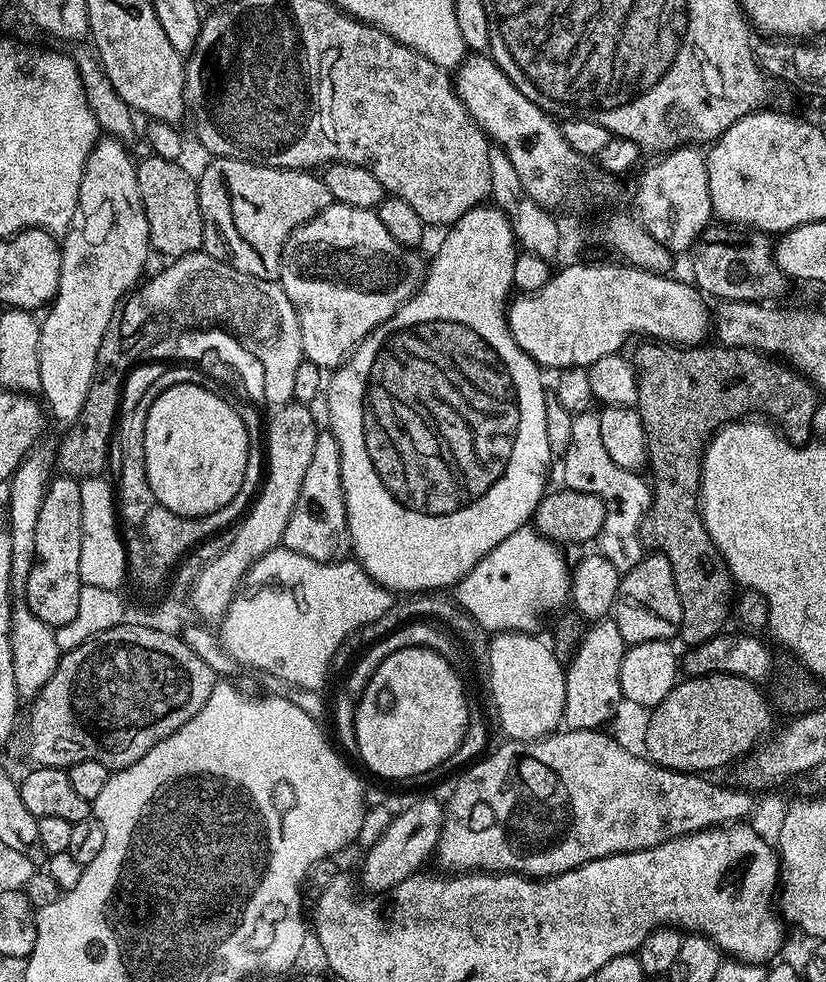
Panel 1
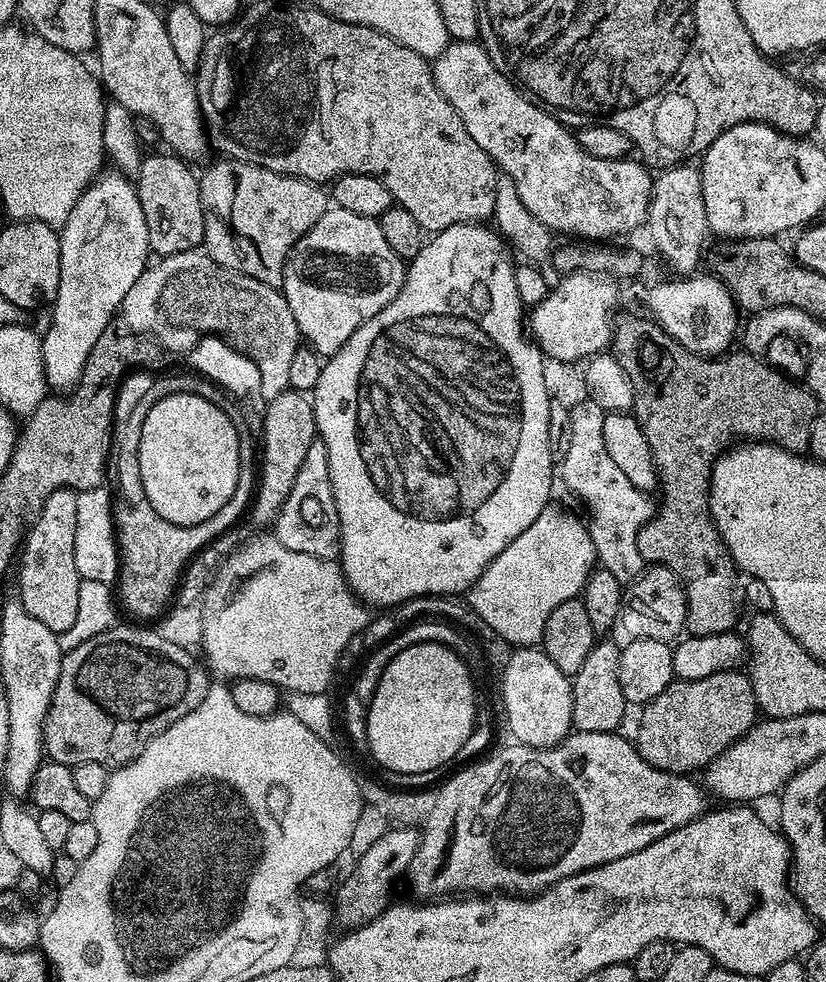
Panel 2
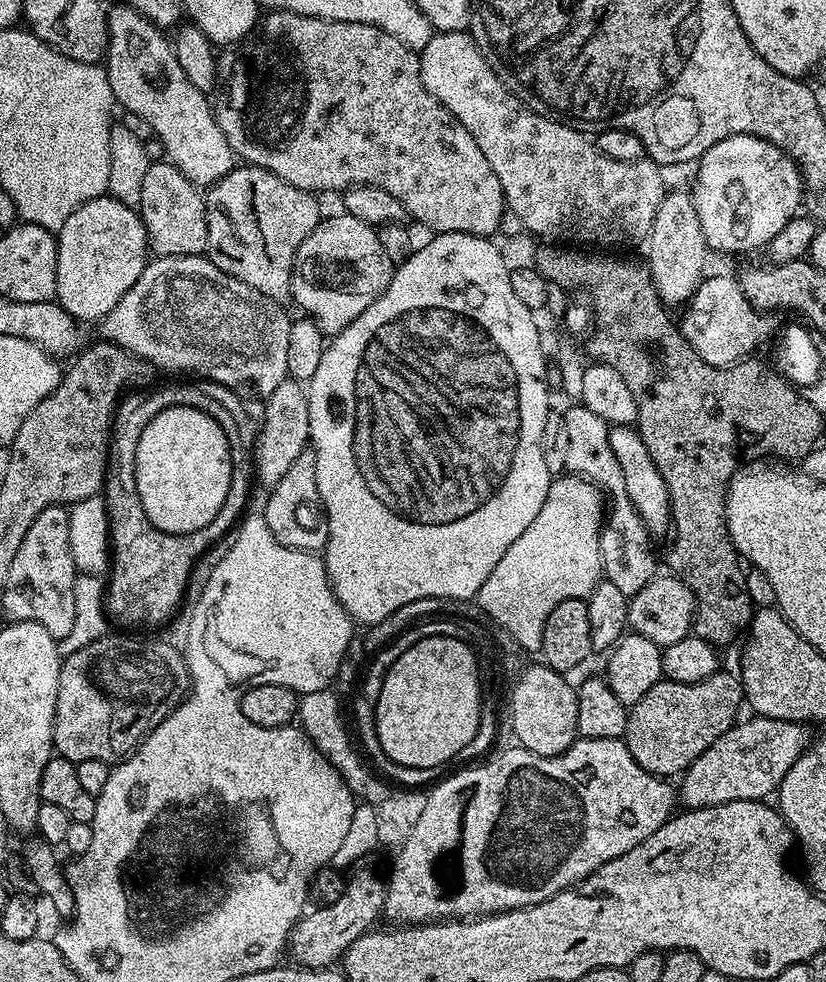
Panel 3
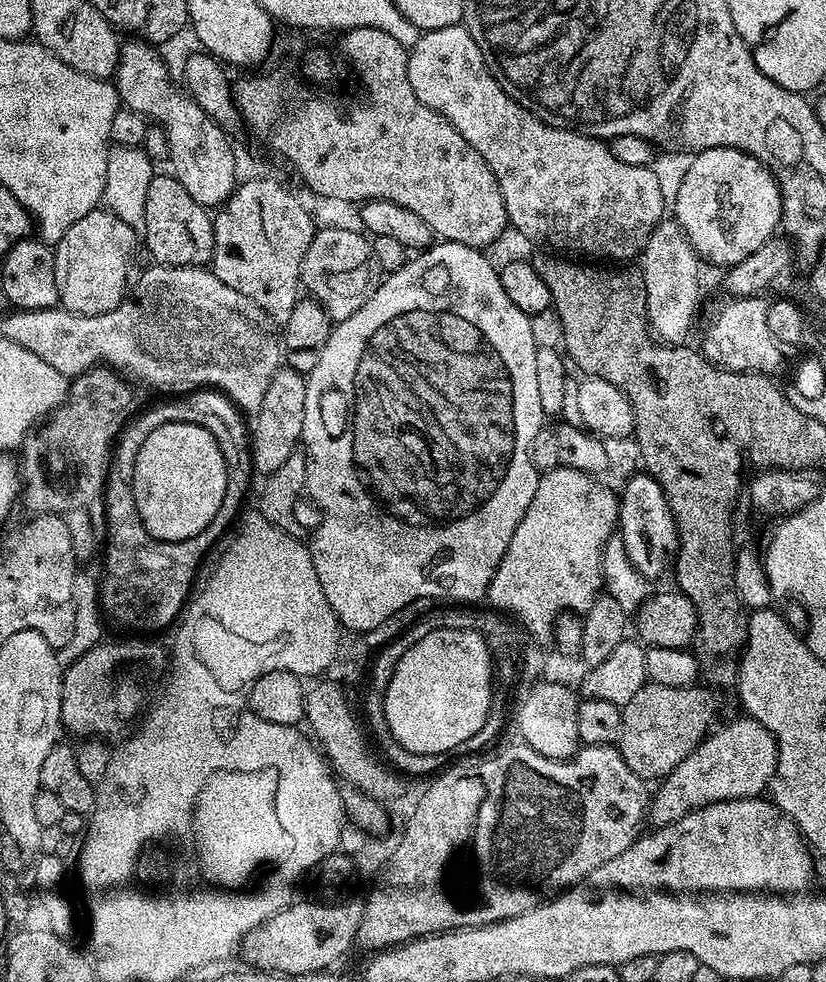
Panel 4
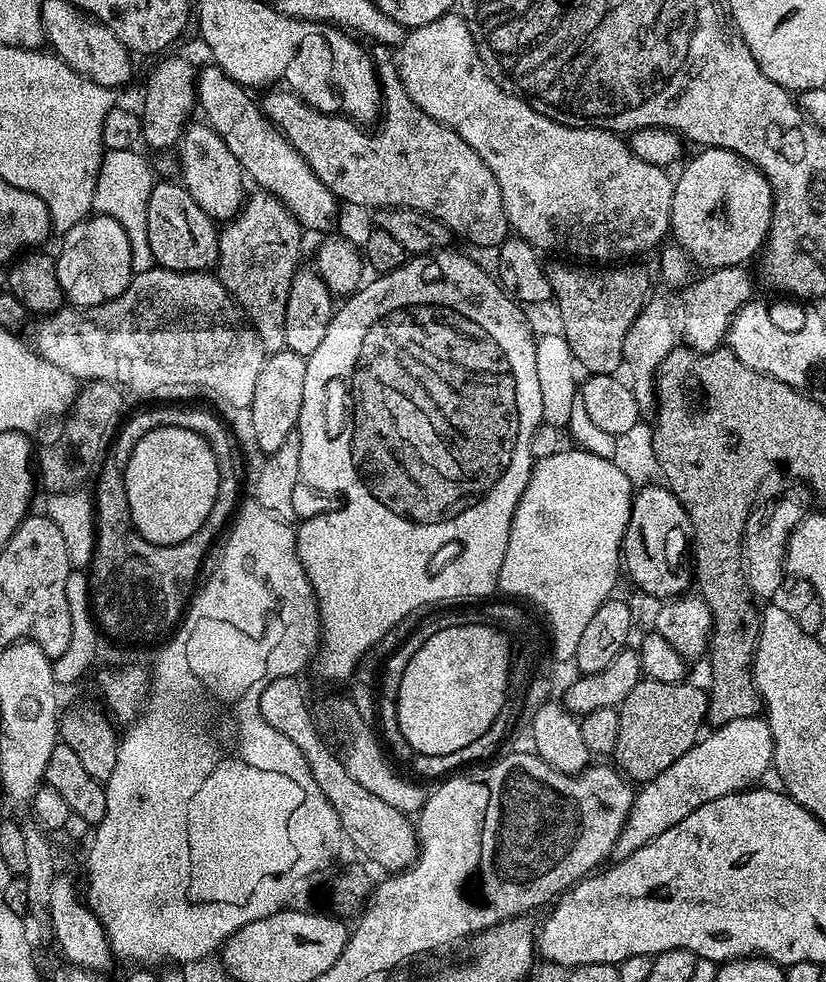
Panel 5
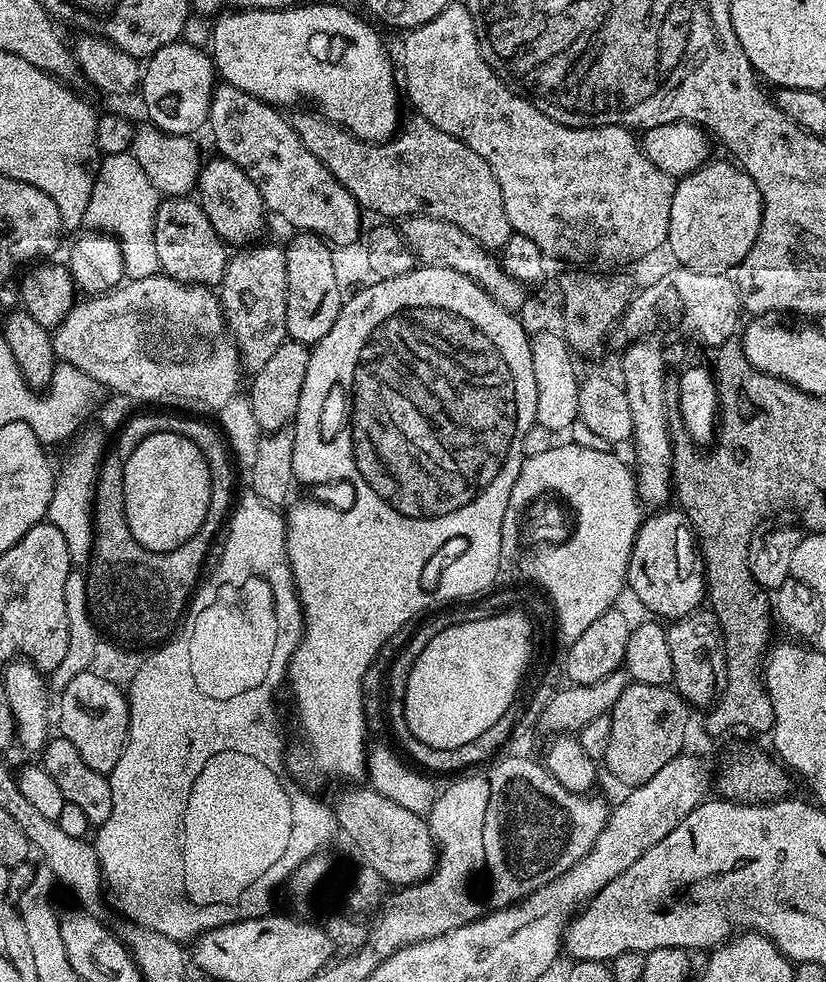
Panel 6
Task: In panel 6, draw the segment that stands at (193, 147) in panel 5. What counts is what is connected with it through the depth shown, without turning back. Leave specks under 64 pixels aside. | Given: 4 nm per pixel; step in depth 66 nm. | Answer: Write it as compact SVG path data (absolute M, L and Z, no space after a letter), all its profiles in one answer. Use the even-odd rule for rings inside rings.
M223 158L205 159L200 170L198 181L198 203L200 209L210 218L210 226L225 242L225 245L248 246L261 239L260 231L264 228L266 209L258 186L246 178L246 174L234 162Z

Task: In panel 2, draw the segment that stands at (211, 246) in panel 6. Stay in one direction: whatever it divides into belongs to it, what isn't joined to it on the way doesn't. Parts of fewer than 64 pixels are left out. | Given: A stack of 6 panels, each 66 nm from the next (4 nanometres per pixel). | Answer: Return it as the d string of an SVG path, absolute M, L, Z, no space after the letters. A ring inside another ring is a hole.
M145 155L140 171L134 176L135 190L149 231L149 246L160 258L199 249L204 242L204 211L197 173L192 173L188 169L191 167L181 157L167 155Z

